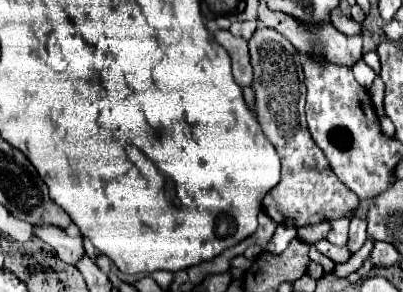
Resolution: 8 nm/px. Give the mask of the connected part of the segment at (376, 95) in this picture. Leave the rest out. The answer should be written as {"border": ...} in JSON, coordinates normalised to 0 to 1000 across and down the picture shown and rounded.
{"border":[[[935,257],[916,305],[916,322],[921,332],[923,356],[933,380],[933,390],[945,401],[955,390],[950,346],[955,322],[955,288],[950,284],[943,257]]]}

